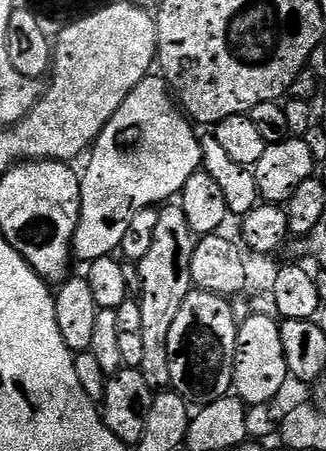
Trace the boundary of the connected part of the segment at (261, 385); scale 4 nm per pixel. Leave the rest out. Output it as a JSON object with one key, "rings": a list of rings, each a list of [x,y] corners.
{"rings":[[[271,313],[252,314],[239,323],[236,332],[236,359],[232,390],[235,397],[244,401],[245,407],[264,406],[275,402],[281,390],[289,385],[290,375],[286,355],[282,350],[281,323]]]}

